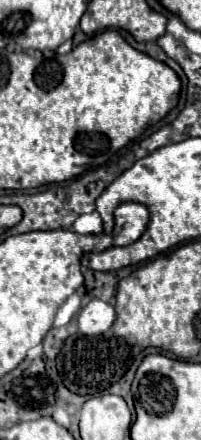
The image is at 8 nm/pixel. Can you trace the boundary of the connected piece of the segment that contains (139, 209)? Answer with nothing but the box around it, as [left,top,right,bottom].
[112,203,150,245]

